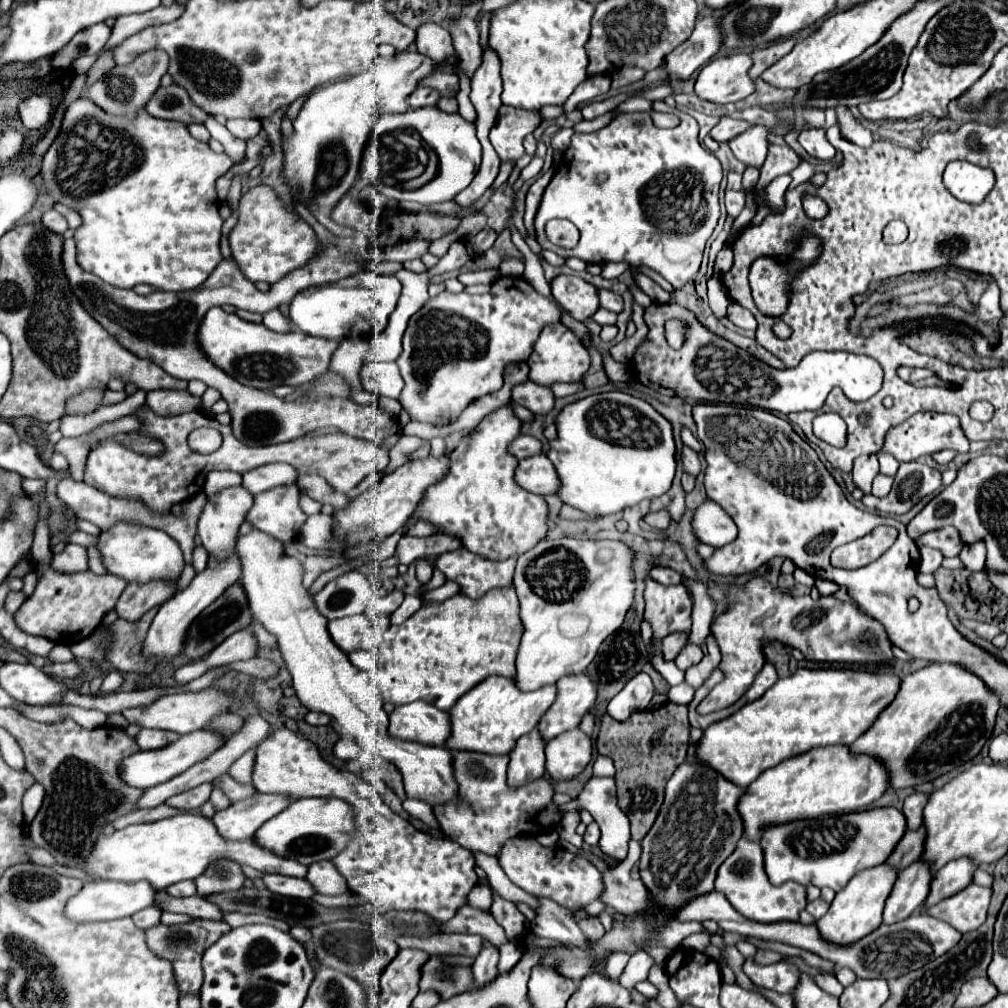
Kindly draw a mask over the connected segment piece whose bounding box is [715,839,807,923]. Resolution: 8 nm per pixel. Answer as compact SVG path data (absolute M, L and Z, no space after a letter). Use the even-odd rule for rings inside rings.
M741 839L735 851L723 861L717 871L715 889L727 897L727 901L747 919L757 923L777 923L777 921L799 921L799 913L807 905L805 885L789 881L785 885L771 885L763 867L763 849L759 843Z

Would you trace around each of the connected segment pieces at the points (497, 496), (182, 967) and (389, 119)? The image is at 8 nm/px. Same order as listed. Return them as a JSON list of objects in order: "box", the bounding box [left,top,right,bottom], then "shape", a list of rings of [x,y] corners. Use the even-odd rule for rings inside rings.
[{"box":[411,401,549,561],"shape":[[[511,401],[483,417],[473,433],[463,437],[461,443],[449,451],[449,473],[439,483],[425,489],[423,499],[411,517],[431,523],[439,529],[439,533],[455,537],[465,549],[489,561],[505,561],[505,557],[523,555],[525,551],[533,549],[539,541],[545,539],[549,531],[549,507],[541,495],[523,489],[515,481],[515,469],[519,461],[513,453],[509,453],[509,445],[517,439],[517,435],[521,435],[521,421],[513,413]]]},{"box":[145,919,229,995],"shape":[[[195,919],[191,923],[183,925],[155,925],[145,931],[147,935],[147,947],[151,949],[153,955],[171,961],[173,973],[175,973],[175,983],[181,995],[199,995],[201,991],[201,955],[207,947],[211,947],[223,933],[229,931],[229,925],[225,921],[209,921],[209,919]]]},{"box":[373,107,481,205],"shape":[[[419,107],[419,109],[409,109],[405,113],[383,113],[375,127],[373,127],[373,135],[385,135],[391,133],[395,129],[409,129],[417,135],[421,135],[421,139],[437,153],[439,157],[439,169],[437,169],[437,177],[431,179],[427,185],[415,189],[415,191],[405,191],[405,189],[395,189],[391,187],[389,195],[399,199],[399,201],[417,201],[421,205],[433,205],[433,203],[443,203],[453,199],[457,193],[461,193],[471,179],[475,177],[475,171],[481,163],[481,145],[479,139],[475,135],[475,125],[465,121],[459,113],[445,113],[439,107]],[[437,145],[443,145],[443,151],[437,149]],[[459,153],[459,159],[457,159]],[[417,193],[417,195],[415,195]]]}]

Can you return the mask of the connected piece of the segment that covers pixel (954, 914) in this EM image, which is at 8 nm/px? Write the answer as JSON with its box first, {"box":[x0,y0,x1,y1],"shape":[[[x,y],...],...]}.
{"box":[925,883,991,933],"shape":[[[971,883],[957,895],[949,897],[947,901],[939,901],[933,909],[925,913],[941,921],[947,921],[961,933],[969,933],[983,925],[989,899],[991,899],[991,889]]]}

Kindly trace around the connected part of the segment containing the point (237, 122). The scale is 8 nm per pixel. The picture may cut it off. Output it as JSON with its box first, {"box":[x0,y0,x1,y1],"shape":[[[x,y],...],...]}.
{"box":[227,119,261,139],"shape":[[[231,119],[231,121],[227,121],[227,127],[231,129],[231,133],[235,137],[249,139],[249,137],[253,137],[261,129],[261,121],[253,121],[253,119]]]}

